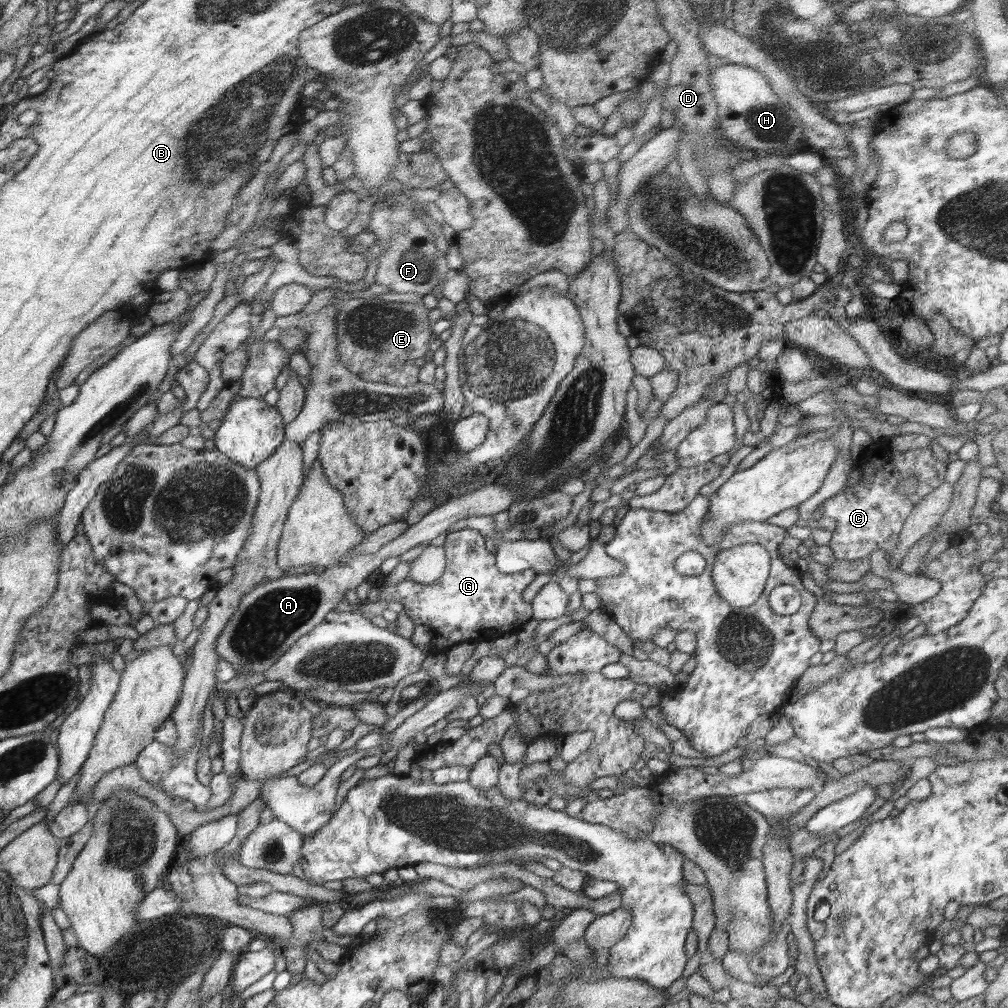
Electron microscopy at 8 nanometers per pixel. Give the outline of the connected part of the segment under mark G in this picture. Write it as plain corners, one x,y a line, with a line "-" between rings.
462,529
448,532
443,544
446,568
442,576
432,584
420,584
408,578
397,584
387,586
383,581
371,585
380,589
379,600
396,601
403,606
404,614
414,622
414,632
410,640
416,647
426,648
432,654
442,654
448,648
464,641
490,641
501,634
517,633
522,626
533,618
532,605
522,599
522,592
534,580
536,574
531,571
520,574
506,574
496,570
495,554
486,549
485,536
474,529

